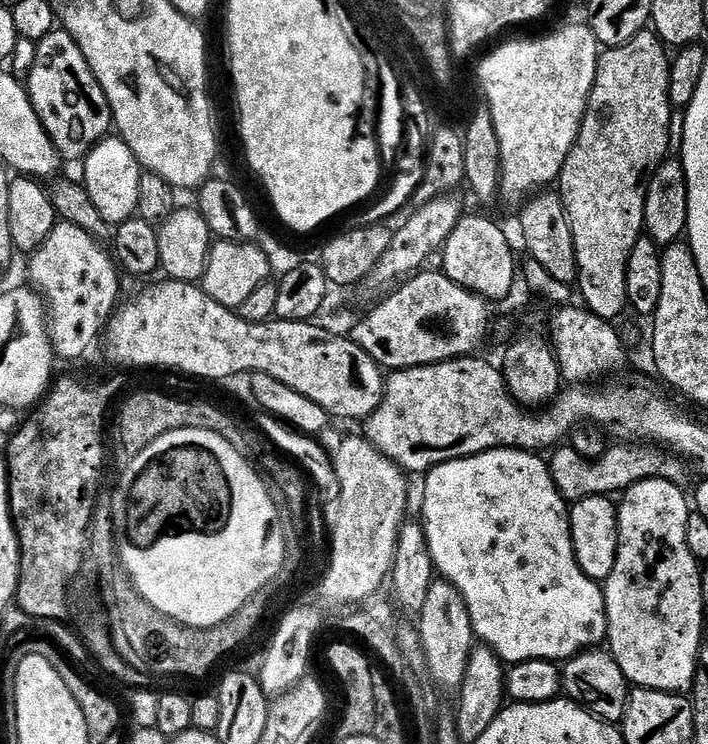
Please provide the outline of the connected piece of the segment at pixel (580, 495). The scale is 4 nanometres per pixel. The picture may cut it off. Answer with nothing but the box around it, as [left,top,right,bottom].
[550,442,657,501]

